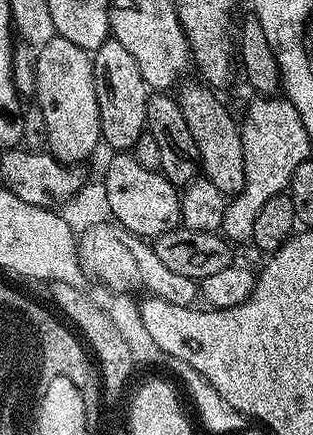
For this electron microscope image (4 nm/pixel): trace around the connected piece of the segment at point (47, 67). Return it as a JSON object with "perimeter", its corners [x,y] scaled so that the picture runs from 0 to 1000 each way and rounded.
{"perimeter":[[[176,80],[150,106],[112,120],[112,246],[150,280],[144,329],[157,352],[192,377],[256,379],[256,368],[281,370],[307,331],[323,326],[323,283],[316,280],[316,234],[304,225],[297,186],[297,133],[240,97]]]}

